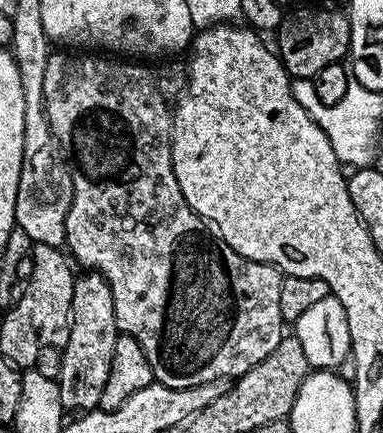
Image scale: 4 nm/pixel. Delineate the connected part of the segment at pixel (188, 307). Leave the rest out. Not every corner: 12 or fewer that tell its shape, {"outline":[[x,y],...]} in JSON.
{"outline":[[50,54],[65,247],[171,389],[283,338],[173,172],[187,67]]}

